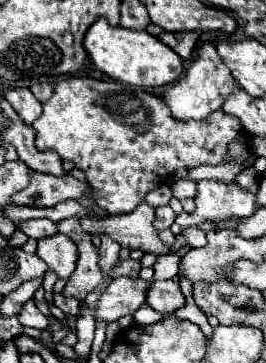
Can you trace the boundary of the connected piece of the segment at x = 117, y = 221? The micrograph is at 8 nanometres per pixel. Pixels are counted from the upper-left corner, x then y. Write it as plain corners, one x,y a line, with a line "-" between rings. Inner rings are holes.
143,201
129,214
105,216
101,220
85,216
79,220
79,224
83,232
87,232
89,236
105,234
113,238
121,248
143,250
159,256
159,254
167,254
169,246
163,246
157,232
153,232
154,217
155,208

